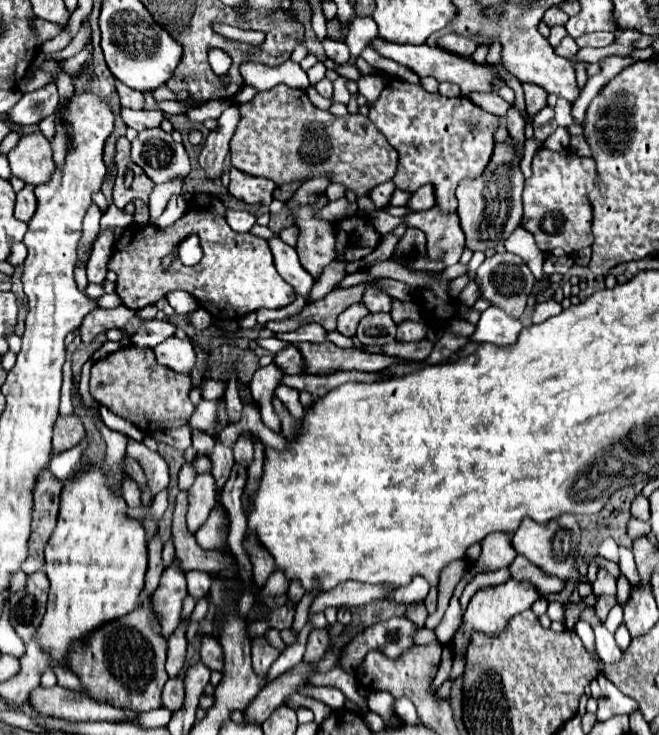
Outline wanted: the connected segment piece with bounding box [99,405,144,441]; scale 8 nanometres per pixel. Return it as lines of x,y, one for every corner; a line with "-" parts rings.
99,405
99,413
105,425
111,430
119,431
136,441
143,440
144,432
136,425
133,425
132,423
115,415
113,412
102,405

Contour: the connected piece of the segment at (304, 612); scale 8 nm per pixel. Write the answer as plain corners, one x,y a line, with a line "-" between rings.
313,591
313,593
305,593
305,597
301,599
299,607
295,609
295,623
293,623
293,633
299,633
299,631
305,627
305,623
307,623
307,615
309,615
309,605
311,605
311,601
315,599
315,595
317,595
317,591

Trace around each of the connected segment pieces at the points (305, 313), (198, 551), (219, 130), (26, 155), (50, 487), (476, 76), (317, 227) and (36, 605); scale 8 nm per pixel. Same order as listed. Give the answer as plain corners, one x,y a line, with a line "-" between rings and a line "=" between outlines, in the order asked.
365,283
357,285
357,287
349,287
349,289
333,289
321,301
307,303
303,307
303,311
297,313
295,317
281,319
281,321
269,321
265,327
271,329
273,333
285,333
285,331
293,331
305,323
319,323
325,331
335,331
337,315
341,311
345,311
349,305
359,303
363,297
363,291
365,291
=
181,491
177,495
177,505
173,511
173,527
171,527
171,539
175,545
175,559
179,559
179,563
183,563
183,571
207,571
207,573
217,573
221,569
225,569
227,563
227,555
219,553
219,551
209,551
209,549
201,549
195,541
195,535
189,533
187,525
185,525
185,513
187,513
187,493
=
229,105
217,119
217,127
209,131
209,137
199,155
199,163
207,171
209,179
223,173
223,159
229,153
229,141
235,133
235,127
239,125
239,119
241,119
239,107
=
41,131
21,135
19,143
9,151
7,159
13,175
31,185
45,183
55,171
51,143
43,137
=
45,469
35,485
33,491
33,527
29,539
29,557
27,565
43,567
43,547
55,529
57,515
59,515
59,495
61,495
61,481
53,479
49,469
=
375,37
371,39
371,47
381,55
381,57
387,57
387,59
393,59
397,61
399,65
405,65
409,67
413,73
417,73
419,77
435,77
437,81
451,81
451,83
457,83
461,87
461,93
463,95
469,95
471,91
491,91
491,85
493,83
501,83
499,77
495,75
495,69
489,67
489,65
475,65
469,57
459,57
459,55
453,55
441,47
429,47
429,45
411,45
411,43
389,43
381,37
=
319,195
313,205
297,207
291,211
293,221
299,229
297,239
297,255
301,265
317,279
325,265
335,261
335,235
329,221
319,217
321,207
329,203
327,195
=
37,571
27,577
25,589
13,593
9,599
9,621
23,641
29,641
43,621
47,591
47,575

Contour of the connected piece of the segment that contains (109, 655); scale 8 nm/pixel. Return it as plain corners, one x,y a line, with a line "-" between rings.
137,607
131,615
125,615
113,623
103,625
99,631
95,631
85,643
77,643
71,649
71,669
81,677
81,683
85,685
85,693
97,701
111,703
115,707
133,709
133,711
153,711
161,707
161,691
167,677
165,671
165,655
167,655
167,643
159,635
159,627
155,623
155,617
151,615
151,609

